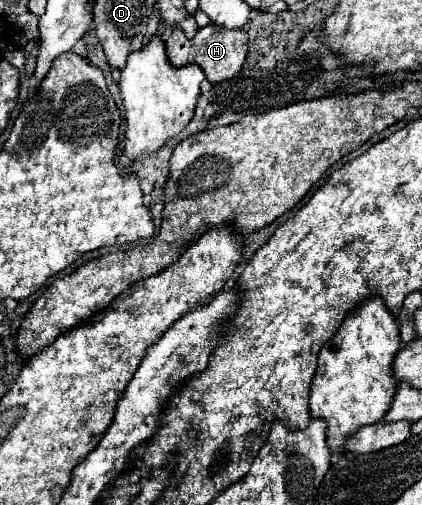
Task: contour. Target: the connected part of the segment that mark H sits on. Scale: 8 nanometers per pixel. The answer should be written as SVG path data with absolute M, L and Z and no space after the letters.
M207 24L203 28L197 30L193 40L187 40L187 36L183 36L183 32L179 32L179 28L173 28L171 36L165 42L167 46L167 58L173 66L185 66L185 64L197 64L203 68L207 80L211 84L233 78L235 74L239 74L245 56L247 56L247 32L241 30L225 30L219 28L217 24Z

